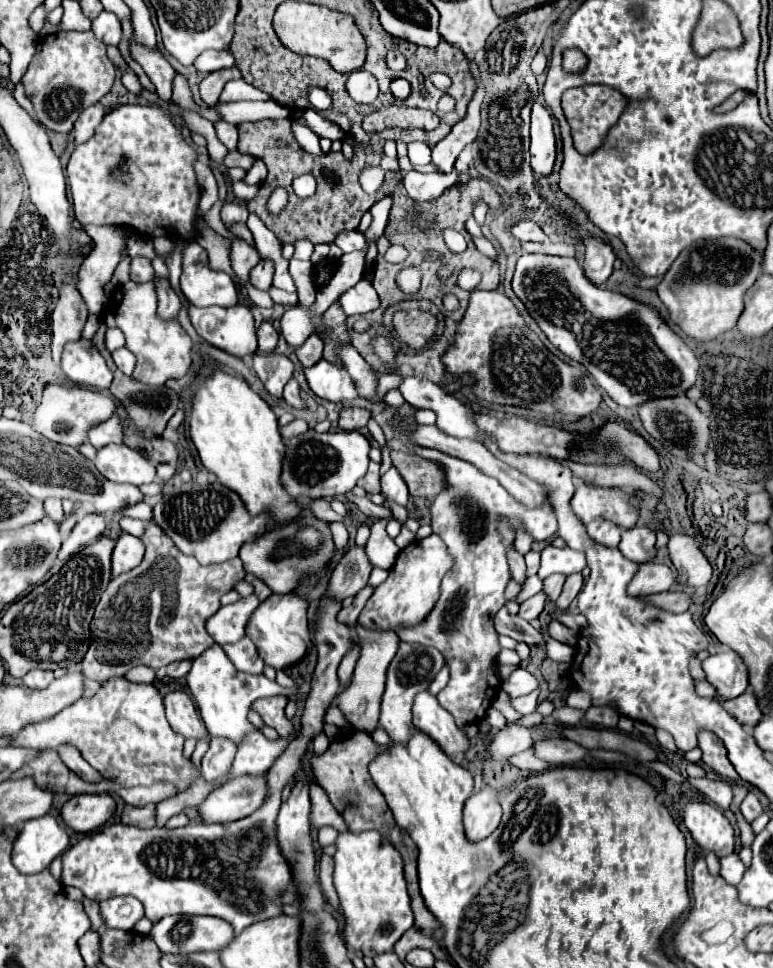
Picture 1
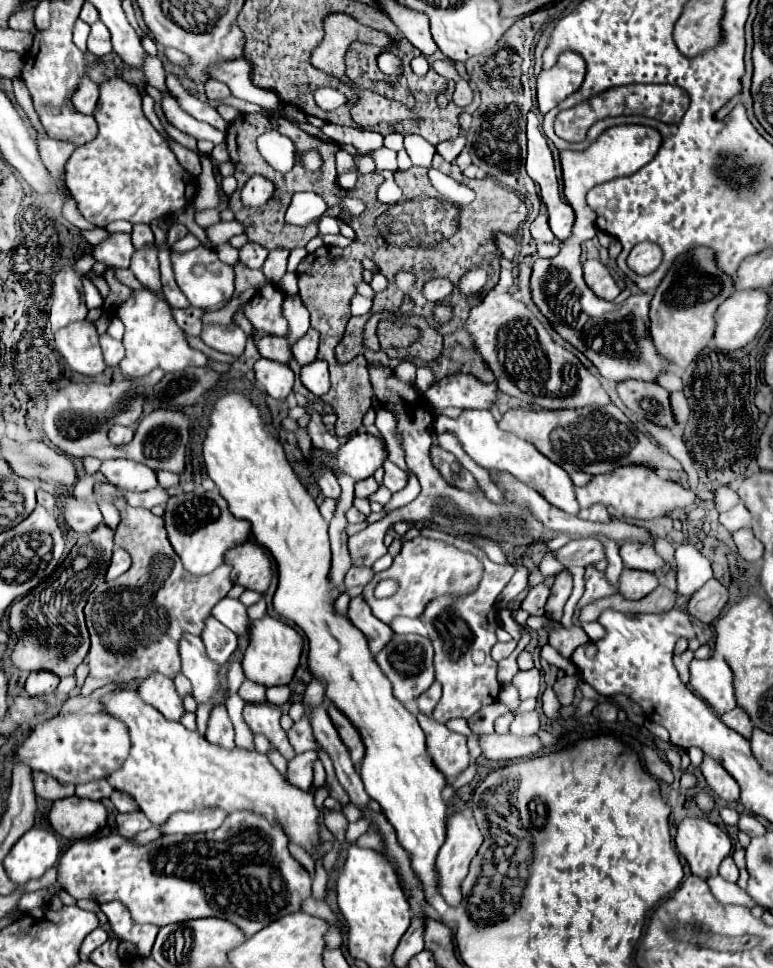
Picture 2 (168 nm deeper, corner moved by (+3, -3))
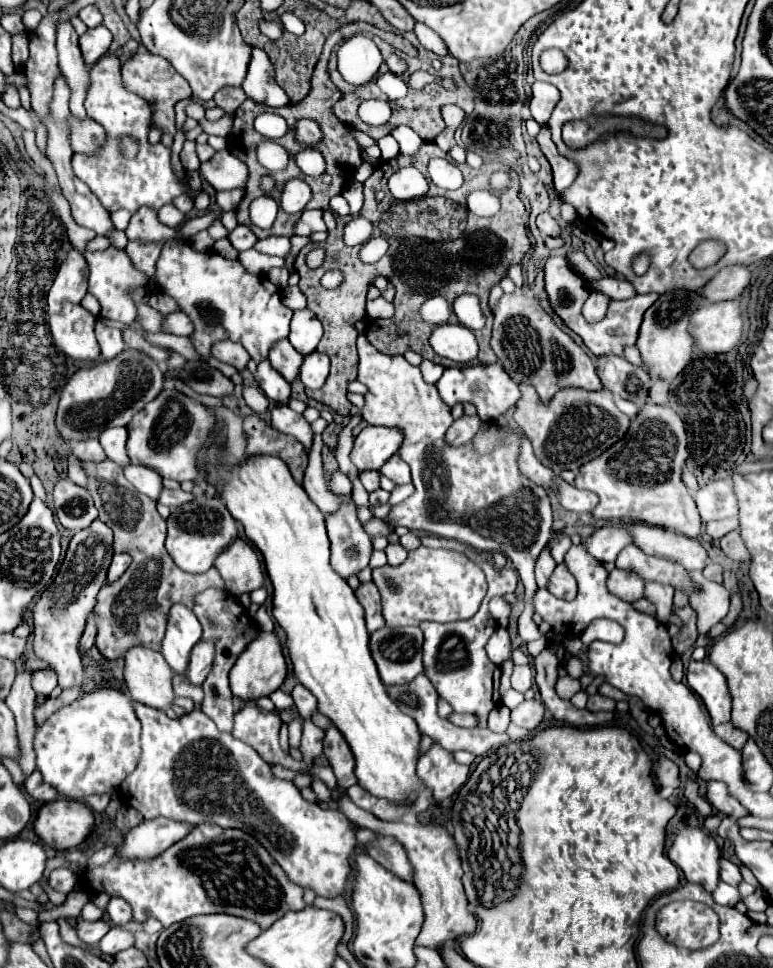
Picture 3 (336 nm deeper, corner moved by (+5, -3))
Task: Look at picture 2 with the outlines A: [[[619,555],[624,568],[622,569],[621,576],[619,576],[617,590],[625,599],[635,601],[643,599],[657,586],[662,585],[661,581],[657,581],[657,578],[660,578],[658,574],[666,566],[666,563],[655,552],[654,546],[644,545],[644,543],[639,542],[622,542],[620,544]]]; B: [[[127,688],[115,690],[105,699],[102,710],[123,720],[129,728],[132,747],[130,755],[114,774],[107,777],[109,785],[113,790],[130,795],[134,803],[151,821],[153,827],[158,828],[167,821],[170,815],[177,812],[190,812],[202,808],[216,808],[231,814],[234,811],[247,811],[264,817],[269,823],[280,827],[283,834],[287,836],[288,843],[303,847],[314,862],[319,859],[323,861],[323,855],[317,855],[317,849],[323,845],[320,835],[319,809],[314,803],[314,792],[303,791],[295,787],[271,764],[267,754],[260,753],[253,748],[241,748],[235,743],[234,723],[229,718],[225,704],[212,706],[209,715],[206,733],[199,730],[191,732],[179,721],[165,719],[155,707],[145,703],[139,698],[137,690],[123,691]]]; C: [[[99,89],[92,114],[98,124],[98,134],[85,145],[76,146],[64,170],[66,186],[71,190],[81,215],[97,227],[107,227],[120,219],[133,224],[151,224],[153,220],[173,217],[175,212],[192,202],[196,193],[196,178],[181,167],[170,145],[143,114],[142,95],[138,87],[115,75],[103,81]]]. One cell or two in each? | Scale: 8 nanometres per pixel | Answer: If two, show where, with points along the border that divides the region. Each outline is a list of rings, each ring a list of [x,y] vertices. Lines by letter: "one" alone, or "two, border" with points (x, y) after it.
A: two, border (624, 568), (637, 568), (658, 573)
B: two, border (205, 734), (204, 736), (211, 742), (226, 747), (235, 746)
C: one

